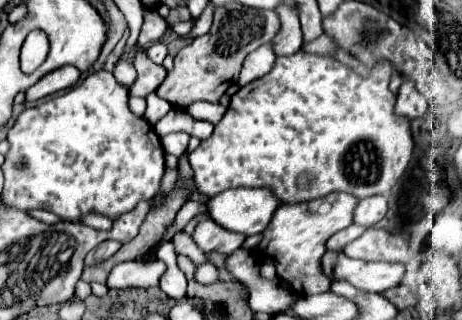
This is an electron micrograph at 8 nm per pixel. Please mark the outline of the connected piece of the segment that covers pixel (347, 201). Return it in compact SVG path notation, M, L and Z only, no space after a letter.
M335 192L319 200L311 200L307 204L291 204L291 206L279 206L275 210L275 216L271 218L271 224L261 232L263 240L257 244L257 254L263 258L271 258L277 276L287 282L295 292L299 294L319 294L329 290L329 280L319 270L319 260L325 254L325 242L339 230L347 228L351 224L351 214L357 204L357 198Z

